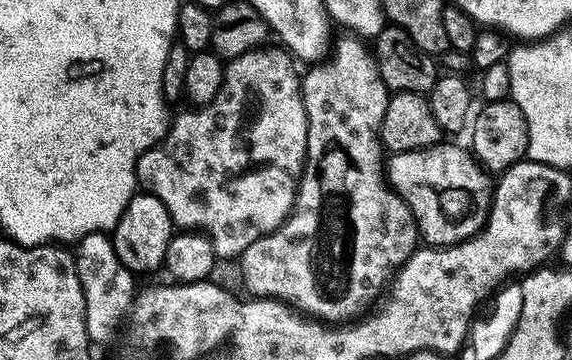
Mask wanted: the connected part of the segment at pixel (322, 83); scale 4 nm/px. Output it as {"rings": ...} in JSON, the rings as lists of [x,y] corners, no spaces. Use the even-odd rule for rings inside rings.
{"rings":[[[335,37],[329,53],[321,60],[313,63],[307,69],[310,70],[307,74],[305,71],[301,75],[302,99],[304,100],[304,112],[308,124],[308,140],[306,141],[306,161],[302,167],[302,177],[298,179],[298,195],[294,198],[294,209],[291,210],[289,218],[277,230],[260,240],[256,240],[256,244],[248,244],[248,248],[240,256],[242,278],[246,281],[247,288],[251,290],[249,293],[253,297],[277,298],[279,302],[287,303],[308,316],[330,322],[353,319],[362,312],[360,310],[364,306],[369,307],[389,287],[394,275],[402,269],[402,265],[407,262],[420,242],[418,225],[414,222],[414,213],[410,211],[408,204],[404,204],[401,196],[395,190],[391,190],[390,183],[387,182],[384,173],[384,147],[380,141],[380,131],[384,112],[390,103],[391,91],[387,90],[384,80],[380,76],[378,61],[374,58],[371,47],[361,37],[353,37]]]}

